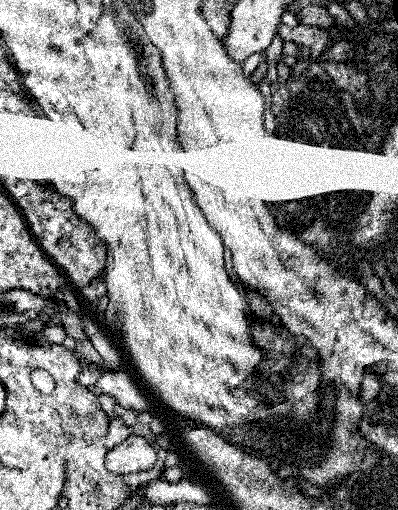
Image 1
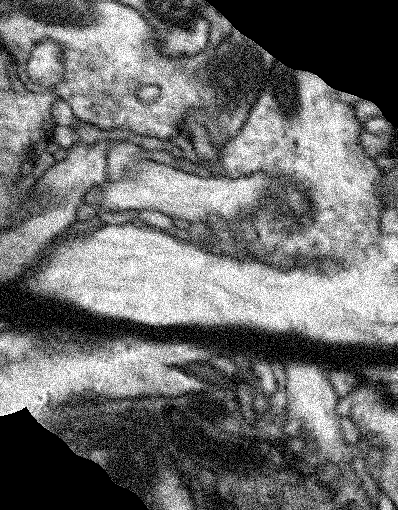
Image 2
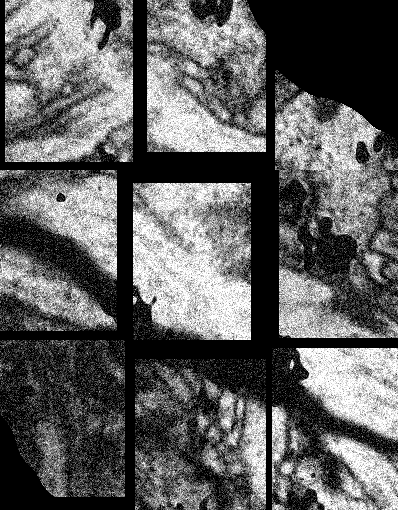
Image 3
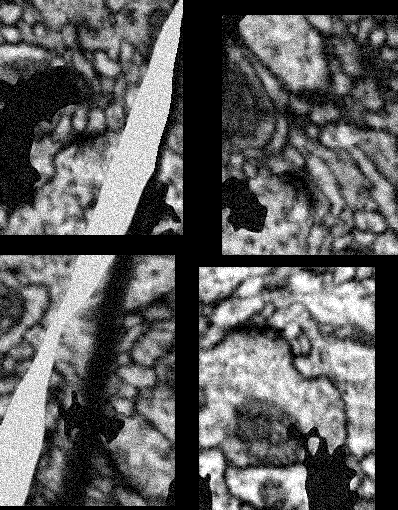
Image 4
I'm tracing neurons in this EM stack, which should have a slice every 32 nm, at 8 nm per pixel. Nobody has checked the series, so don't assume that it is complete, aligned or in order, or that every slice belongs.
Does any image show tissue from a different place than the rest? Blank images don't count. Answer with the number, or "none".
4

